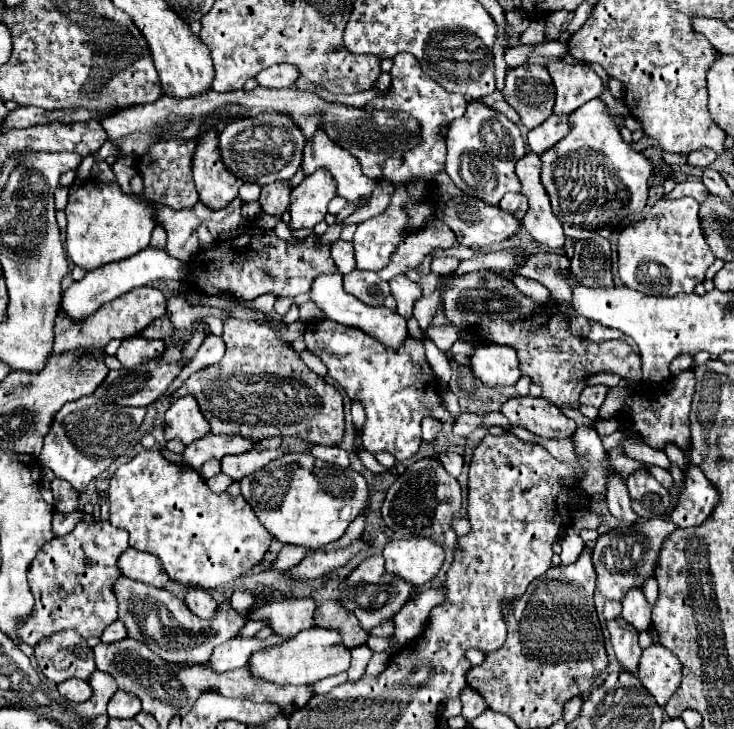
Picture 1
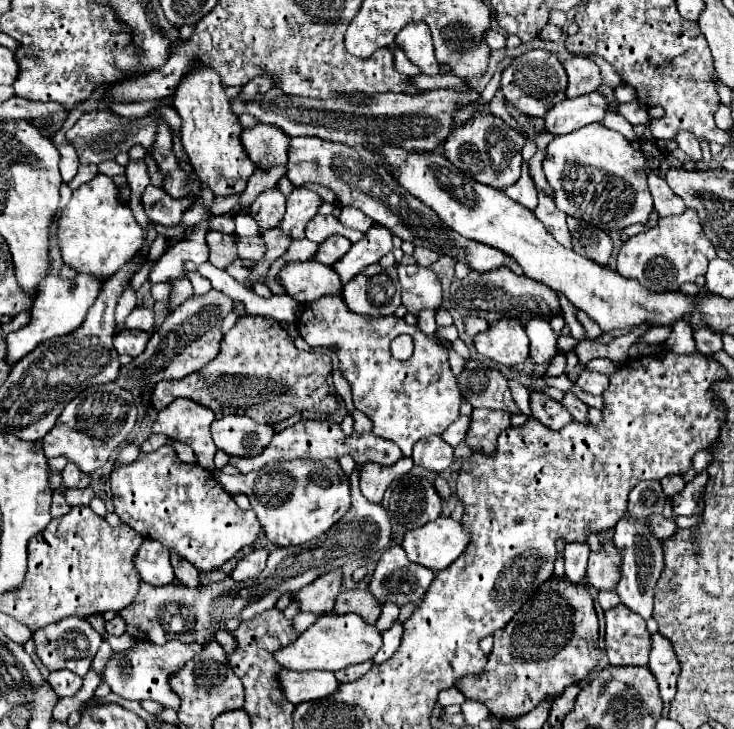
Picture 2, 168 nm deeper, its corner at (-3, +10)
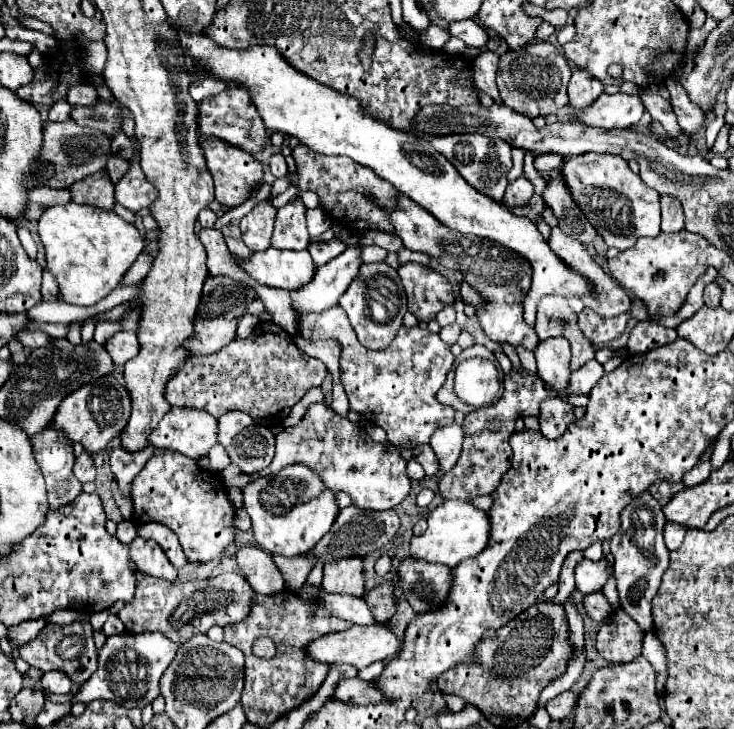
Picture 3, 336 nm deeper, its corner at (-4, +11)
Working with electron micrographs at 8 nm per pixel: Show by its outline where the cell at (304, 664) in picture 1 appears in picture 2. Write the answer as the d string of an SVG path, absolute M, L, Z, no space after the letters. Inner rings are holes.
M326 614L318 618L314 624L310 624L308 630L300 634L292 644L288 644L282 650L276 650L274 660L286 670L296 670L296 672L308 672L308 670L336 672L350 664L358 664L372 658L380 650L380 646L382 646L380 632L374 626L362 622L358 614Z

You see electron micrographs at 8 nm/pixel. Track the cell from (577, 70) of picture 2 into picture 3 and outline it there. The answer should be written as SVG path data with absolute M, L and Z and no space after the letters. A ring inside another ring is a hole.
M577 69L569 81L569 103L575 109L587 109L603 93L603 83L585 69Z

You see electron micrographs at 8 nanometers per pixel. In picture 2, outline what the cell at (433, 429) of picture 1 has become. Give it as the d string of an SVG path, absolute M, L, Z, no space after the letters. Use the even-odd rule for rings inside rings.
M428 436L420 440L412 452L414 464L428 468L432 472L446 470L452 464L452 458L454 458L454 448L450 448L450 444L446 444L442 436Z

